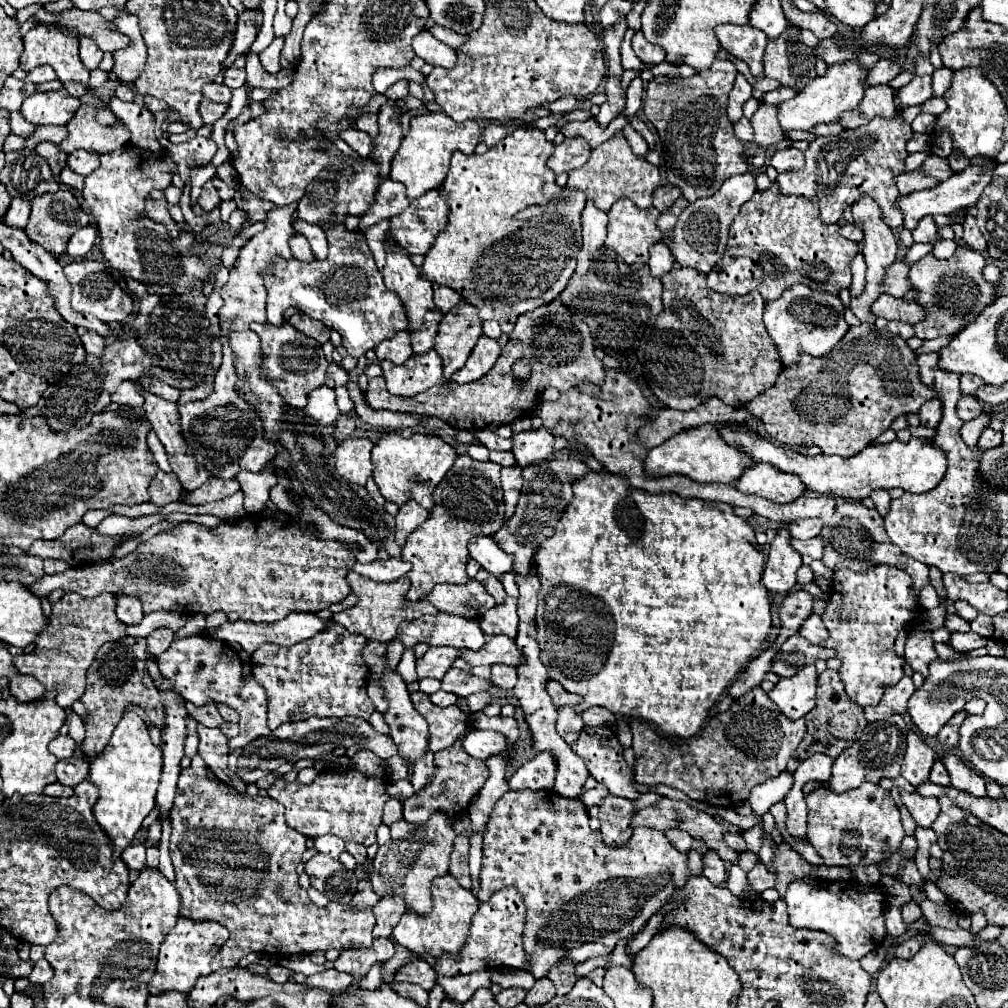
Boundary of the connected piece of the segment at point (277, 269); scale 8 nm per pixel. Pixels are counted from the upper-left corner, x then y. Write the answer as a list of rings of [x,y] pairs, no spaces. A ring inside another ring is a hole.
[[[337,225],[337,227],[325,229],[325,235],[329,241],[329,255],[325,261],[311,261],[311,263],[303,263],[297,259],[275,261],[273,271],[267,273],[265,277],[265,287],[269,293],[267,295],[267,321],[275,327],[281,327],[285,323],[283,313],[287,307],[317,309],[317,319],[323,321],[329,329],[335,327],[341,333],[341,343],[347,349],[347,353],[359,359],[369,349],[377,347],[377,343],[381,343],[383,339],[391,339],[397,331],[407,329],[407,315],[403,311],[401,299],[397,299],[395,293],[385,287],[383,275],[373,261],[373,253],[367,247],[363,231],[349,231],[343,225]]]

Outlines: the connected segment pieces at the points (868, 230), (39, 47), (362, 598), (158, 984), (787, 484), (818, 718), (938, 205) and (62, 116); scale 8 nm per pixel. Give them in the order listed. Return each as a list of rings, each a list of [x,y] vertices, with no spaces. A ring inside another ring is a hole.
[[[859,197],[857,203],[853,203],[853,223],[863,229],[863,255],[865,255],[865,261],[867,261],[867,283],[865,283],[865,289],[863,289],[863,295],[858,297],[851,297],[849,308],[854,315],[863,321],[863,323],[875,323],[875,317],[871,312],[871,305],[879,295],[879,285],[883,281],[883,273],[885,273],[885,267],[889,267],[895,257],[897,257],[897,241],[895,241],[895,235],[891,231],[889,225],[885,225],[883,217],[881,217],[881,209],[877,209],[877,201],[873,201],[873,197]]]
[[[37,25],[25,35],[19,67],[31,71],[43,63],[51,65],[63,83],[89,83],[89,69],[79,59],[79,39],[63,35],[55,25]]]
[[[349,573],[347,583],[351,587],[351,593],[357,595],[357,603],[353,607],[347,607],[341,613],[335,613],[333,619],[341,623],[347,631],[351,633],[361,633],[367,639],[377,639],[377,641],[391,641],[397,635],[397,629],[403,621],[411,621],[415,617],[421,617],[425,613],[437,613],[437,609],[427,601],[407,601],[405,593],[409,591],[409,579],[401,577],[391,583],[375,583],[369,577],[363,577],[359,573]]]
[[[179,917],[173,931],[161,943],[157,971],[149,981],[149,993],[159,995],[163,991],[183,991],[183,993],[191,991],[195,981],[201,975],[211,973],[209,963],[227,939],[229,939],[229,931],[215,921],[191,921],[191,919]]]
[[[753,463],[733,485],[743,493],[765,497],[773,503],[791,503],[805,491],[799,477],[781,473],[767,463]]]
[[[825,671],[825,673],[821,673],[819,675],[819,683],[817,683],[817,705],[815,705],[815,709],[811,711],[811,713],[807,713],[805,715],[805,723],[807,723],[807,733],[805,733],[805,737],[803,737],[803,741],[801,741],[801,745],[795,749],[795,753],[793,753],[793,757],[789,759],[789,763],[787,763],[787,771],[795,771],[797,767],[799,767],[799,763],[801,761],[805,761],[807,757],[811,757],[813,753],[825,753],[825,755],[829,755],[829,757],[837,757],[845,747],[849,747],[849,745],[853,745],[853,739],[849,739],[849,737],[839,737],[839,735],[835,735],[835,733],[841,733],[841,735],[845,735],[843,731],[845,731],[845,727],[847,727],[847,723],[851,723],[849,719],[853,719],[853,723],[857,725],[857,729],[855,729],[855,735],[859,733],[859,731],[863,731],[863,727],[867,725],[867,721],[865,721],[865,717],[863,717],[863,709],[861,707],[853,707],[851,705],[851,701],[849,701],[849,697],[845,695],[845,687],[843,687],[843,683],[841,683],[841,679],[839,679],[839,673],[835,673],[835,671]],[[833,725],[837,725],[841,731],[831,731],[831,727]]]
[[[971,165],[965,171],[955,173],[953,177],[939,183],[935,189],[923,189],[923,191],[913,191],[909,195],[899,195],[897,209],[901,209],[901,213],[903,213],[903,229],[913,231],[917,227],[917,221],[925,215],[939,215],[939,213],[947,215],[947,213],[955,213],[959,209],[967,209],[967,207],[975,205],[979,195],[983,193],[983,189],[989,183],[991,183],[991,173],[981,173],[979,167]]]
[[[45,91],[29,95],[21,105],[21,115],[33,125],[65,125],[81,101],[67,91]]]

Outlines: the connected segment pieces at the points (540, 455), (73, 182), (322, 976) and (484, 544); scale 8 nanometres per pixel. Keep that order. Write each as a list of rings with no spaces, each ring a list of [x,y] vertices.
[[[529,429],[513,437],[513,455],[517,459],[517,465],[533,465],[537,461],[545,461],[553,455],[555,437],[545,429]]]
[[[65,167],[65,169],[61,171],[61,183],[67,185],[67,187],[71,187],[71,189],[75,189],[75,191],[81,191],[81,189],[83,189],[83,179],[85,179],[83,175],[71,171],[69,167]]]
[[[325,969],[317,975],[307,977],[305,985],[317,987],[317,989],[329,989],[331,993],[337,993],[341,989],[347,989],[351,985],[351,981],[353,981],[353,977],[347,973],[339,973],[337,969]]]
[[[473,537],[473,541],[469,541],[469,555],[495,577],[513,569],[511,567],[513,557],[503,549],[499,549],[493,537]]]

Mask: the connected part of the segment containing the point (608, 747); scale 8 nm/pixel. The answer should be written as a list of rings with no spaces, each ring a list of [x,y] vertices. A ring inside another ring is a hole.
[[[583,725],[581,729],[581,737],[573,743],[573,751],[585,761],[591,777],[595,777],[599,783],[603,783],[611,795],[617,797],[625,797],[625,799],[637,799],[637,791],[631,783],[633,771],[627,767],[625,759],[623,759],[623,747],[617,741],[617,735],[613,733],[613,729],[609,727],[589,727]]]

